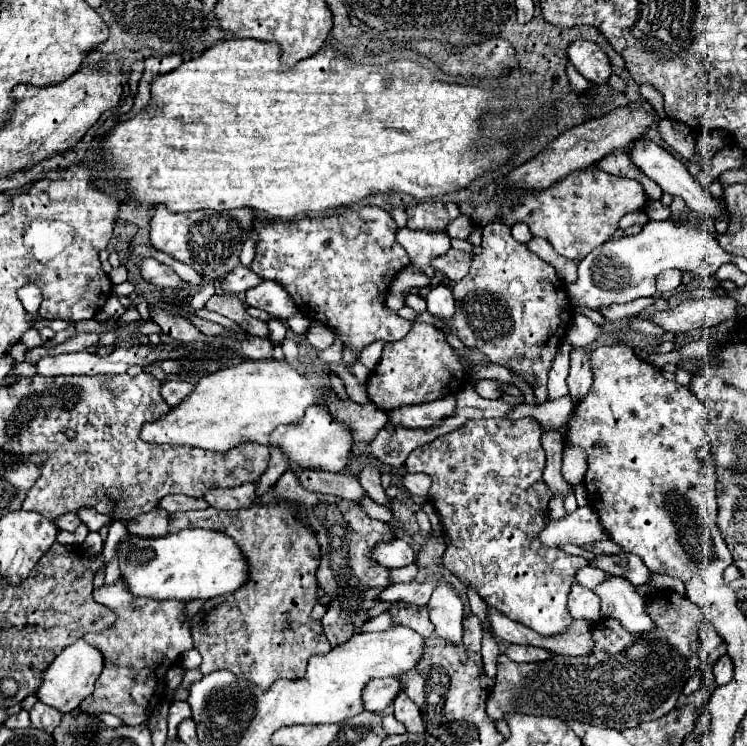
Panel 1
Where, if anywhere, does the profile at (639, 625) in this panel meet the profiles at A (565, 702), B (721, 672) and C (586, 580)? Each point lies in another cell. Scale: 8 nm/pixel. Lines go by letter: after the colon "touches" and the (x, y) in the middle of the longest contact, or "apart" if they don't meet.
A: touches (631, 631)
B: apart
C: touches (600, 582)

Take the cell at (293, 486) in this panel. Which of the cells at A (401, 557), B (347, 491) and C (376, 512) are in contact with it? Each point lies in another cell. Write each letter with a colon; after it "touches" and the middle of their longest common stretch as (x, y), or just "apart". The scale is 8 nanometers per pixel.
A: touches (374, 560)
B: touches (323, 493)
C: touches (371, 517)

